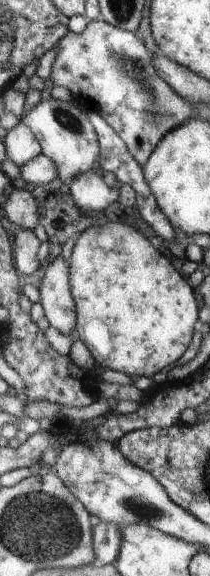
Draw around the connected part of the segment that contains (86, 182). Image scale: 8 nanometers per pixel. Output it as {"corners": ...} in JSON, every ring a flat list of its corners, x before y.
{"corners":[[96,167,89,169,87,173,77,175,68,185,69,193,75,201,75,205,83,213,99,215,101,217,105,209,120,198,118,183,113,183]]}

